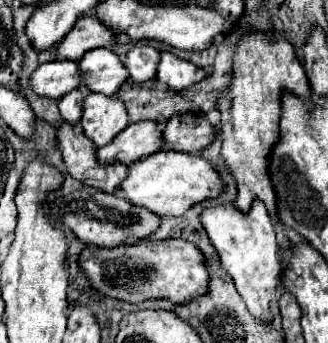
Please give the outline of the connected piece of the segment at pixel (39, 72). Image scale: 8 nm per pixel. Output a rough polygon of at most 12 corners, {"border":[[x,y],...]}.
{"border":[[73,61],[41,63],[29,87],[41,97],[59,99],[81,87]]}

